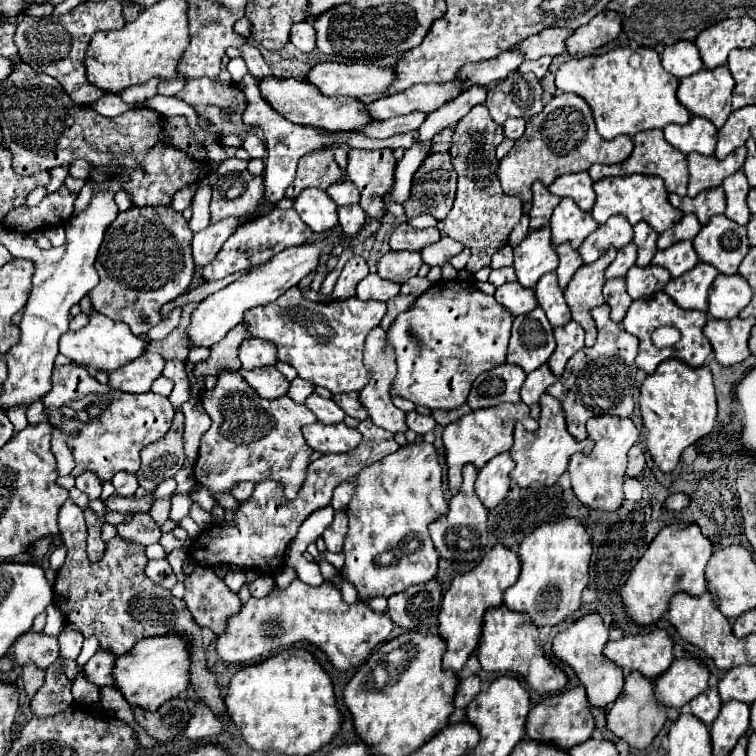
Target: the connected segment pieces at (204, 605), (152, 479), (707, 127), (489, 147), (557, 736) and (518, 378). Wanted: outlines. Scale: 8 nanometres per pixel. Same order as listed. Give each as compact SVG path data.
M196 566L194 572L186 576L184 586L186 586L186 596L182 600L186 600L186 606L188 606L194 622L198 626L210 628L214 634L222 634L226 628L226 620L240 610L238 594L228 590L224 580L220 580L212 568L204 568L204 566Z
M176 412L170 432L162 442L154 442L142 450L142 466L136 472L140 486L152 492L162 480L172 478L186 460L184 454L184 416Z
M692 116L688 124L670 124L664 128L664 138L668 144L678 148L684 154L698 152L704 156L712 156L716 148L718 130L712 122L700 116Z
M474 106L454 128L452 134L452 164L458 172L458 190L452 210L444 220L444 232L462 242L472 250L470 262L466 270L470 274L478 272L480 268L490 264L490 258L496 250L500 250L508 242L508 234L514 224L522 216L522 202L514 196L508 196L500 188L500 180L496 176L498 160L496 160L496 146L504 140L502 126L498 126L486 106Z
M582 686L544 698L530 710L530 718L526 718L526 736L530 740L554 744L562 750L570 750L572 746L586 742L592 736L592 732L594 732L594 718L590 714L586 690Z
M502 364L494 370L488 370L486 374L480 374L468 394L466 404L472 410L496 406L502 402L518 402L520 400L520 388L526 374L518 366Z

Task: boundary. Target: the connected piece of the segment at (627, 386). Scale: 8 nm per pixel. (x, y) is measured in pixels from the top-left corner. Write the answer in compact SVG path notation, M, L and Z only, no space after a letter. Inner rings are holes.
M608 304L592 308L592 318L598 328L598 338L592 348L582 348L570 358L566 364L564 374L560 380L546 390L550 396L554 396L564 412L568 432L576 440L586 440L586 422L594 416L620 416L628 418L634 410L634 376L636 376L636 364L634 358L638 354L638 338L622 330L616 322L610 320L610 308Z

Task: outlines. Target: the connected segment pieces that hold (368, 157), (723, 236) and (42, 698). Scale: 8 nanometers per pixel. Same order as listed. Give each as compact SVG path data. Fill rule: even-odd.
M356 150L348 152L346 176L360 190L360 206L366 218L382 218L386 204L382 198L390 192L394 182L394 154L392 150Z
M714 216L694 238L694 250L702 262L712 264L720 274L736 274L748 252L746 228L724 216Z
M60 660L52 662L52 666L46 670L44 686L34 694L30 702L32 714L46 718L66 710L74 702L70 688L72 688L72 682L66 678L62 670L62 662Z

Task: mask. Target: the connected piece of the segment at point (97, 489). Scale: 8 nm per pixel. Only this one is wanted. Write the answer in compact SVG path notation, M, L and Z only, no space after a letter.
M86 472L86 474L78 476L78 478L76 478L76 488L82 490L90 500L100 498L100 492L102 492L102 484L100 484L100 480L96 478L96 474L92 474L92 472Z

